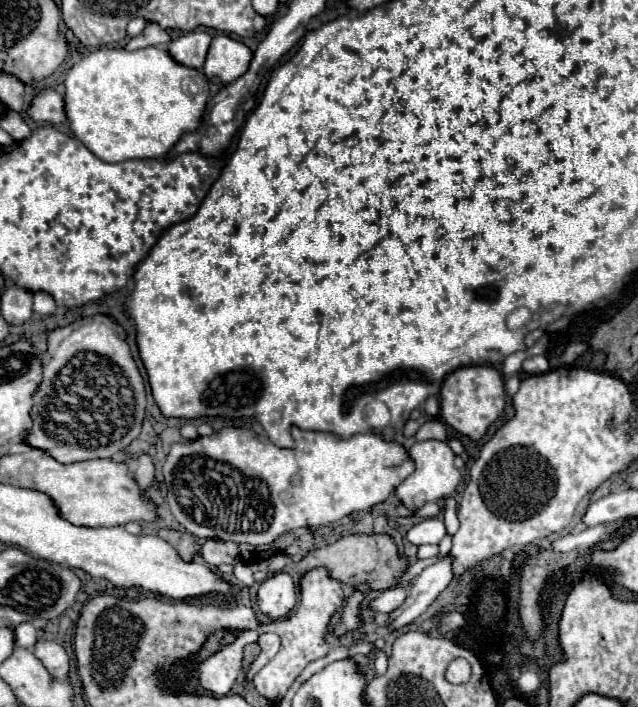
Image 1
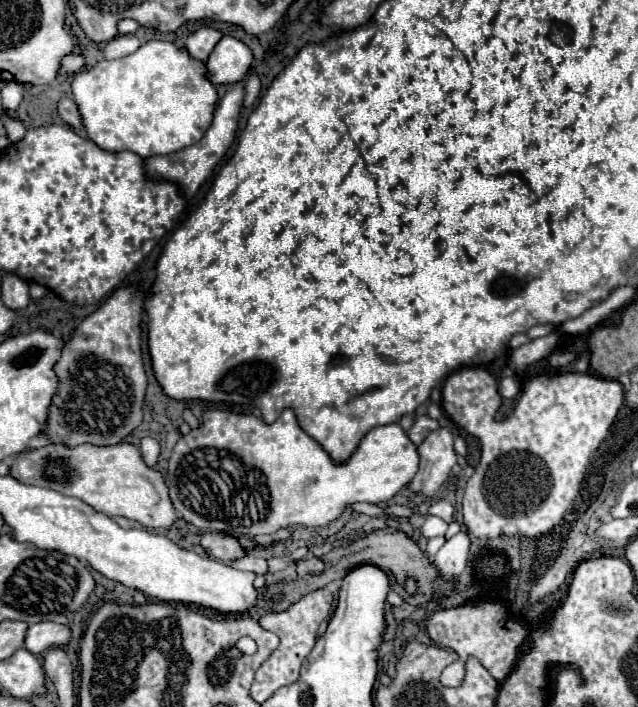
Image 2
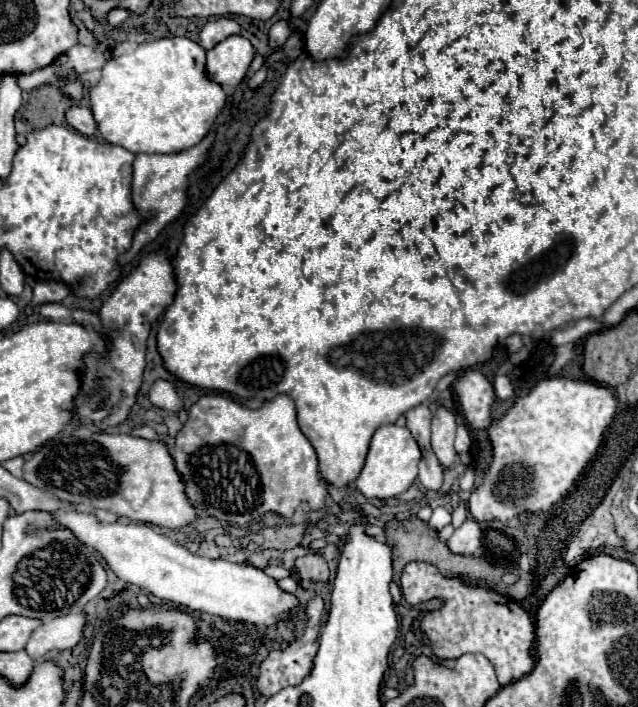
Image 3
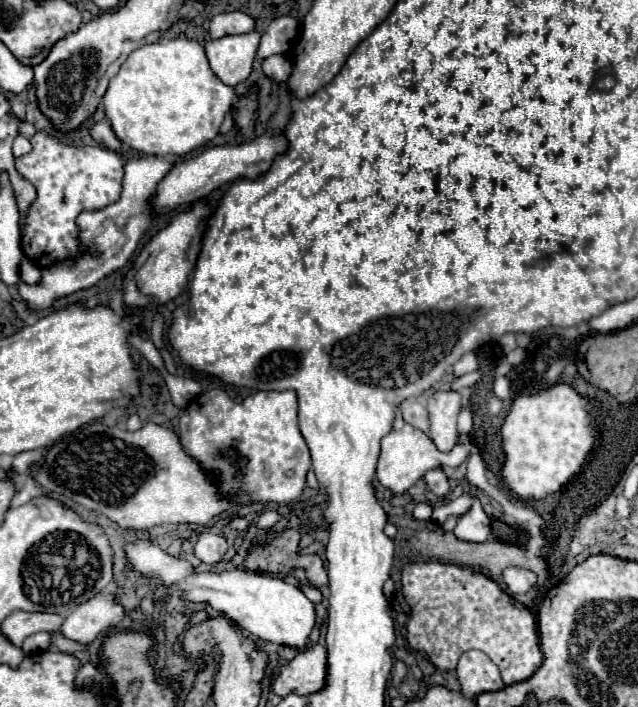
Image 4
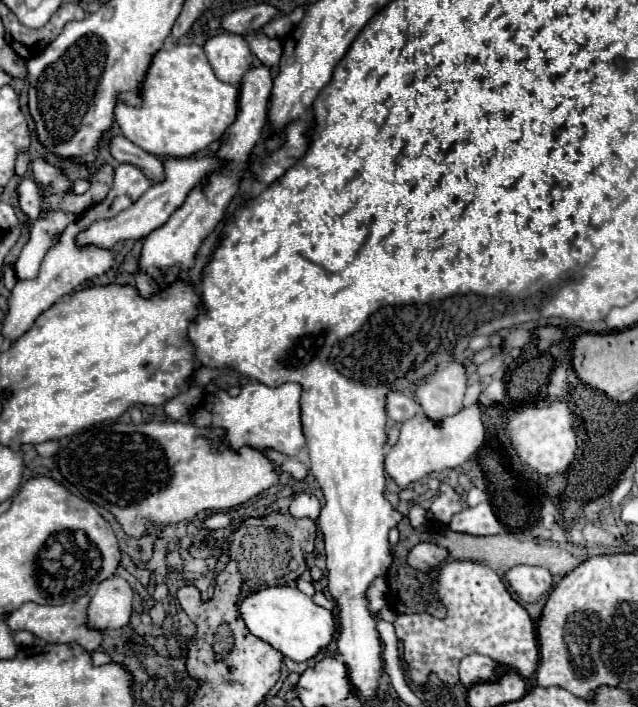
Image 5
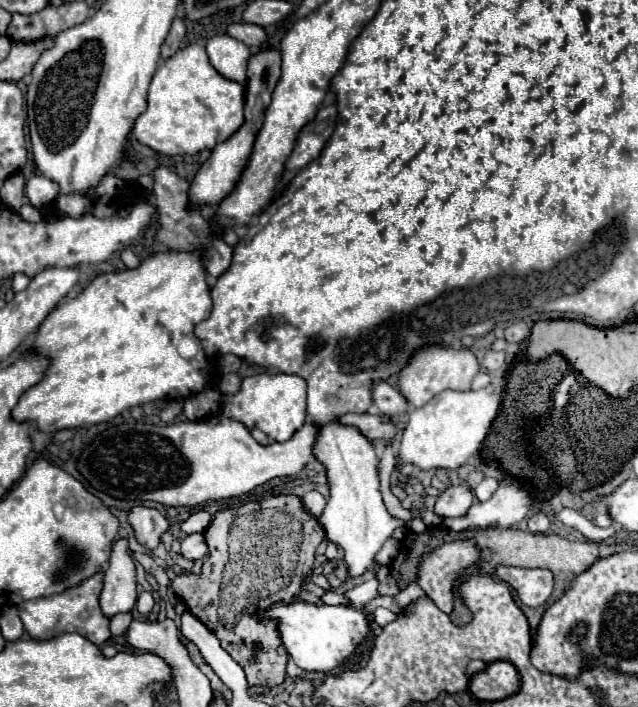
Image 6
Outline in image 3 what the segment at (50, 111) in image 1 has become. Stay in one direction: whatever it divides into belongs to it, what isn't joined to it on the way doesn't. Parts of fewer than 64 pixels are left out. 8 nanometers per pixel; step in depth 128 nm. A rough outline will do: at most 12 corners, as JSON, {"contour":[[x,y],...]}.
{"contour":[[72,106],[66,120],[84,136],[98,136],[92,110]]}

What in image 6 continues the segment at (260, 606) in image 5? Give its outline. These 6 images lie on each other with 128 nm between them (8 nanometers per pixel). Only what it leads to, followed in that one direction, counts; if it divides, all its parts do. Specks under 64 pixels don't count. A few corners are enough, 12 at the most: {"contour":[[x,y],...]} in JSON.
{"contour":[[274,604],[282,642],[306,672],[332,672],[370,634],[362,610]]}

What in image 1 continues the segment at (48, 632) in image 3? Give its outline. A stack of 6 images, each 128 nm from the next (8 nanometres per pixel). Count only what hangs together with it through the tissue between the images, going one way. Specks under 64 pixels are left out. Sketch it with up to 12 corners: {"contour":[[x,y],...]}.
{"contour":[[20,624],[16,646],[34,648],[44,630],[32,624]]}

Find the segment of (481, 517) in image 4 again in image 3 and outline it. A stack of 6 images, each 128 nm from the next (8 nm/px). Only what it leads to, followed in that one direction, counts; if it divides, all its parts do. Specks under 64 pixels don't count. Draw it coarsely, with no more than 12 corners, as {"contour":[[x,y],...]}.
{"contour":[[468,518],[446,542],[456,554],[484,554],[482,526]]}

